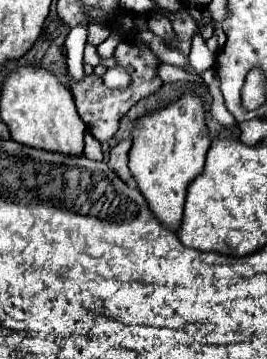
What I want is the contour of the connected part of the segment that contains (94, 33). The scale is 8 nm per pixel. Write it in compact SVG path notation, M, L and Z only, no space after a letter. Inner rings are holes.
M90 23L88 25L88 39L87 43L94 45L94 47L98 47L106 37L110 35L110 29L103 24Z

